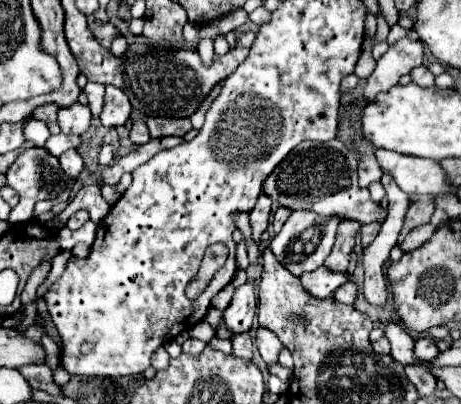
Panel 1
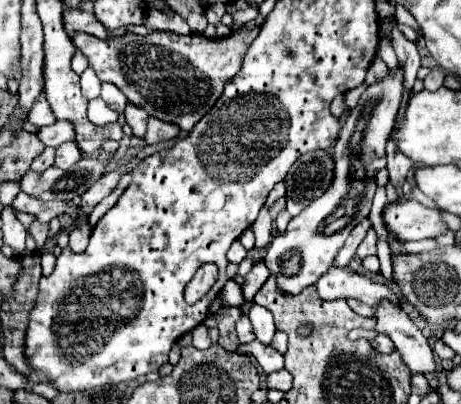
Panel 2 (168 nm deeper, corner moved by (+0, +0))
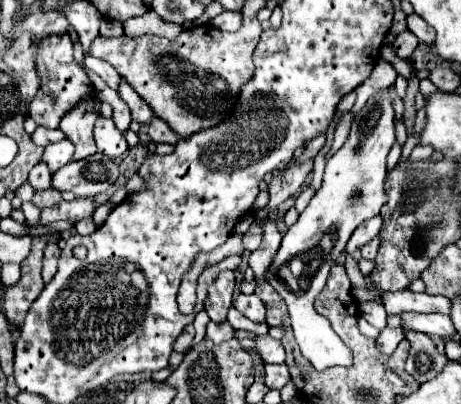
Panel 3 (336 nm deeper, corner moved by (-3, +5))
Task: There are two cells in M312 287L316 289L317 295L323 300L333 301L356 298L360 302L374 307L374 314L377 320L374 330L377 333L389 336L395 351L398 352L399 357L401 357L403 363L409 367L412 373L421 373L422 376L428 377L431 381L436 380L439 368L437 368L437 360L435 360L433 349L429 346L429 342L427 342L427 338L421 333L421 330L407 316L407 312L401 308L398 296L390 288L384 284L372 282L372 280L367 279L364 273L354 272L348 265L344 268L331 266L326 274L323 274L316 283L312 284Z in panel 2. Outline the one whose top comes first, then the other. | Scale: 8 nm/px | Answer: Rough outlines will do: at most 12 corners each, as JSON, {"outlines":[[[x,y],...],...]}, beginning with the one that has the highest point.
{"outlines":[[[331,266],[312,284],[323,300],[400,305],[384,284],[349,266]],[[384,299],[374,330],[409,370],[435,381],[433,349],[407,312]]]}

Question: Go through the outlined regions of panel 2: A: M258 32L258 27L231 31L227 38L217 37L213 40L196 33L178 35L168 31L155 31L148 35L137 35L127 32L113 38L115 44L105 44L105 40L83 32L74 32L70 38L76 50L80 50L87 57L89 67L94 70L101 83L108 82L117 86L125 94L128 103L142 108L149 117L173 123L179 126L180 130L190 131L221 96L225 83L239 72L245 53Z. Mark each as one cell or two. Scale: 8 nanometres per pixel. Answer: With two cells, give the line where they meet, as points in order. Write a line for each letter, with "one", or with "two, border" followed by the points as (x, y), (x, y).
A: one

